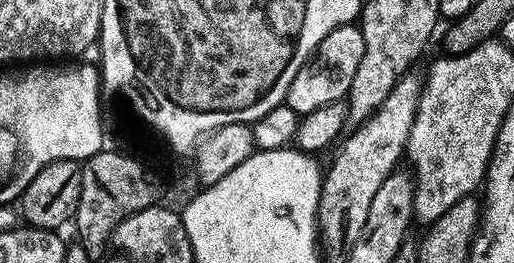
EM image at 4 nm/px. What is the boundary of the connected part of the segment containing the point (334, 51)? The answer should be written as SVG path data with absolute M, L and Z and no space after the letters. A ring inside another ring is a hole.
M355 23L343 24L330 30L330 34L322 38L312 57L302 66L302 70L294 74L294 82L290 82L284 103L296 112L297 117L303 118L310 114L310 110L318 110L318 106L344 100L350 90L350 82L354 82L358 62L362 62L363 49L362 34Z

